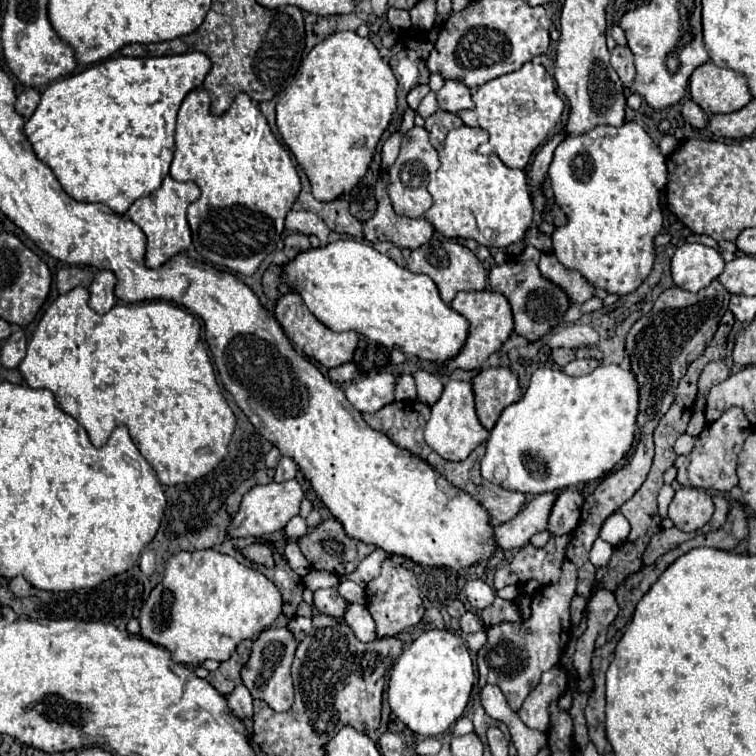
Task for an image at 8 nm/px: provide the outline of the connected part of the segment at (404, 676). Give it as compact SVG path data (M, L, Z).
M447 629L421 633L395 661L387 687L393 713L417 735L435 737L445 733L465 711L475 683L475 667L463 639Z

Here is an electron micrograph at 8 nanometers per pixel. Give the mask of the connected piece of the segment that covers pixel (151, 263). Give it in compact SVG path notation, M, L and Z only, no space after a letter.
M165 177L163 185L153 191L151 195L143 197L143 199L137 199L129 211L127 211L127 217L133 219L133 223L137 223L143 233L147 235L147 255L145 255L145 263L147 267L161 267L163 263L167 263L173 255L185 251L189 245L191 245L191 229L189 229L189 223L187 223L187 207L197 201L201 195L197 183L193 181L187 181L187 183L179 183L175 181L173 177Z

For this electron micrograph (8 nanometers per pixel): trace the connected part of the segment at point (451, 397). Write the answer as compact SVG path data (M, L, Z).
M447 379L439 401L431 407L431 419L425 425L425 443L447 461L463 461L487 437L489 437L489 431L481 427L475 415L471 383Z

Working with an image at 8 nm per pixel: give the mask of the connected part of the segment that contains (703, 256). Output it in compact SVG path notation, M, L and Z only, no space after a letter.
M701 243L681 245L671 259L673 283L685 291L699 291L721 275L725 261L721 255Z

